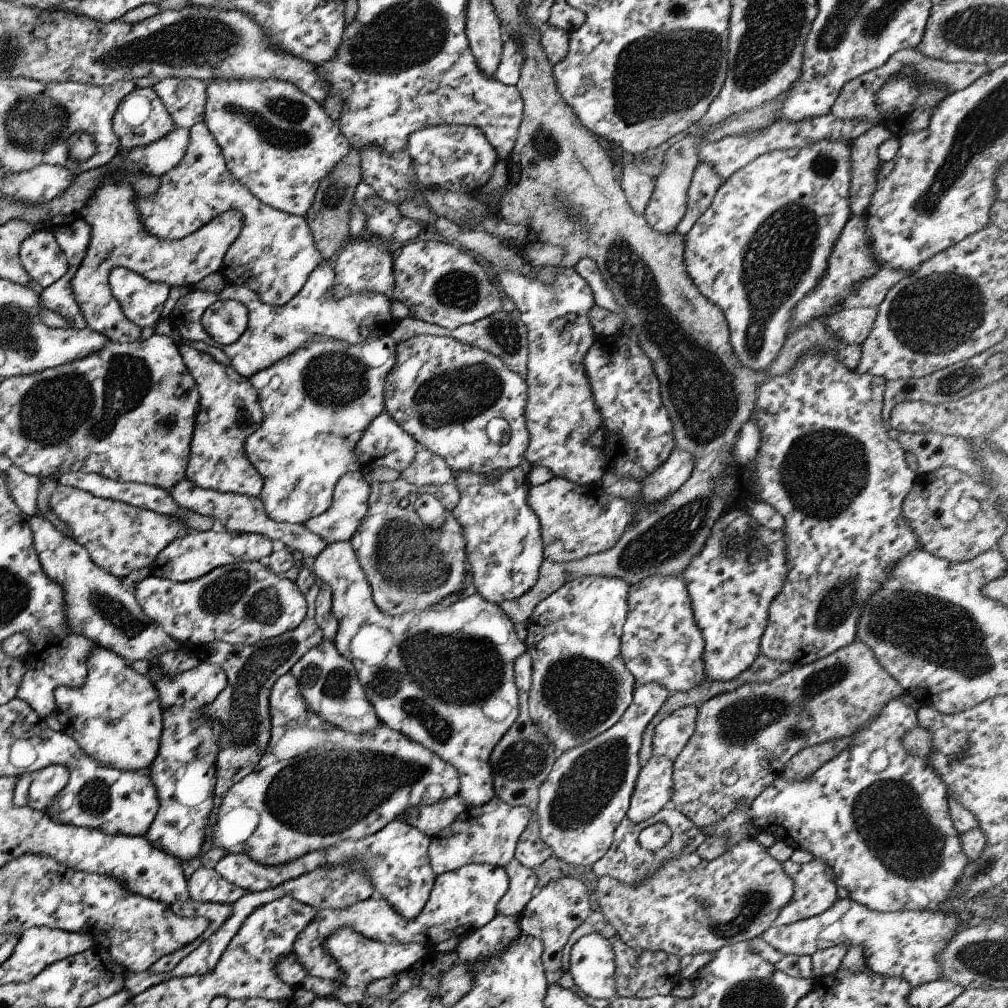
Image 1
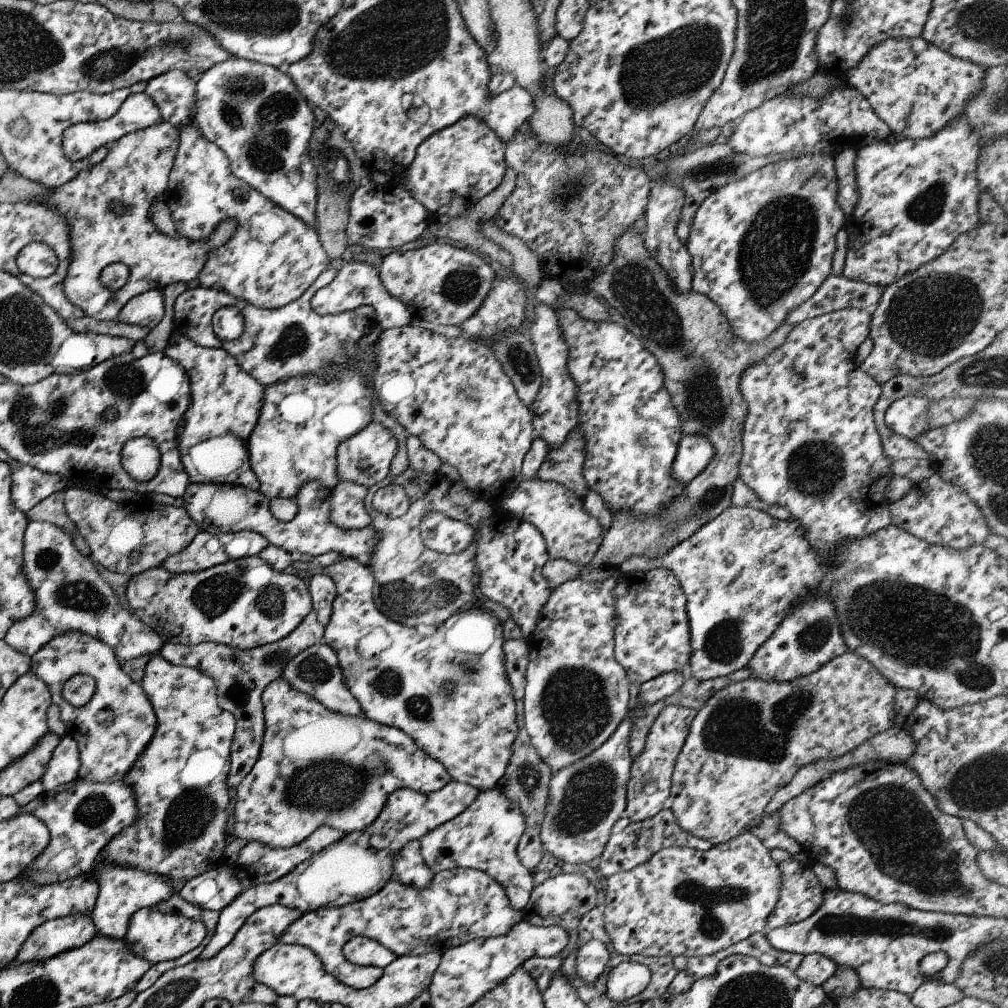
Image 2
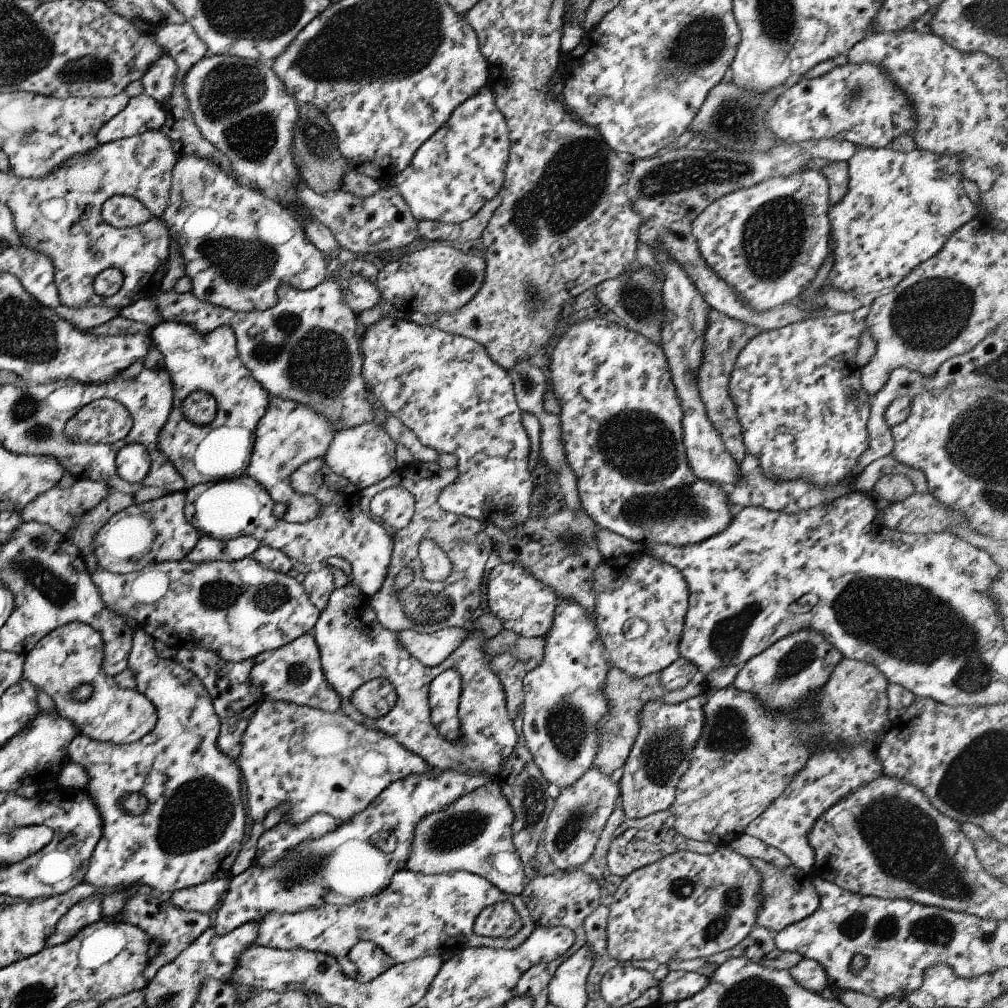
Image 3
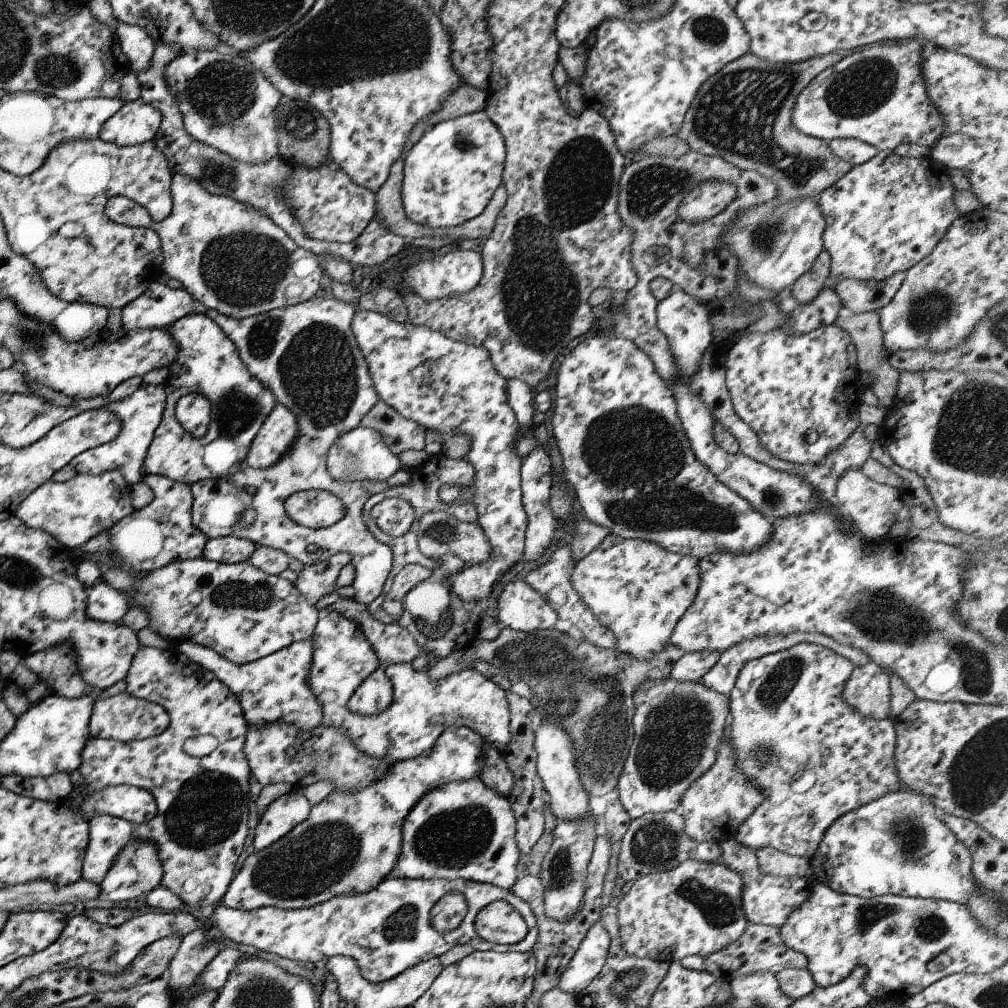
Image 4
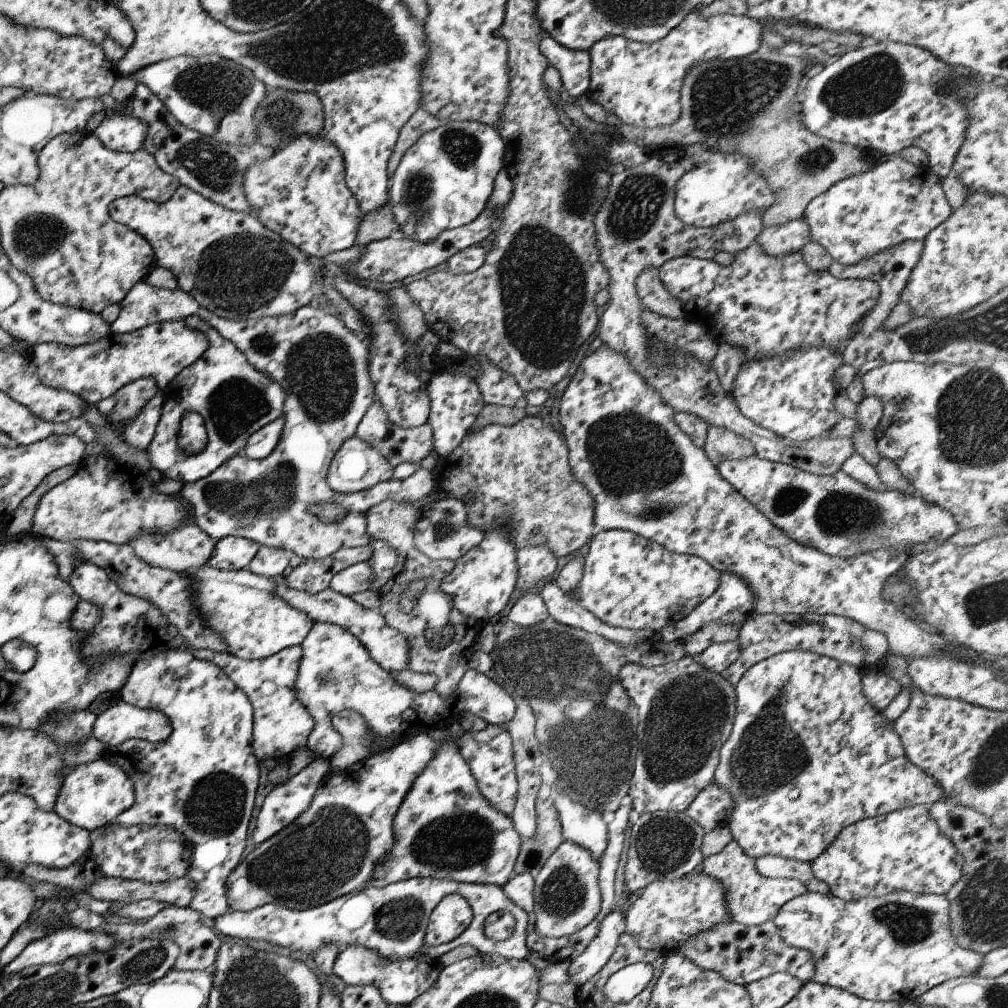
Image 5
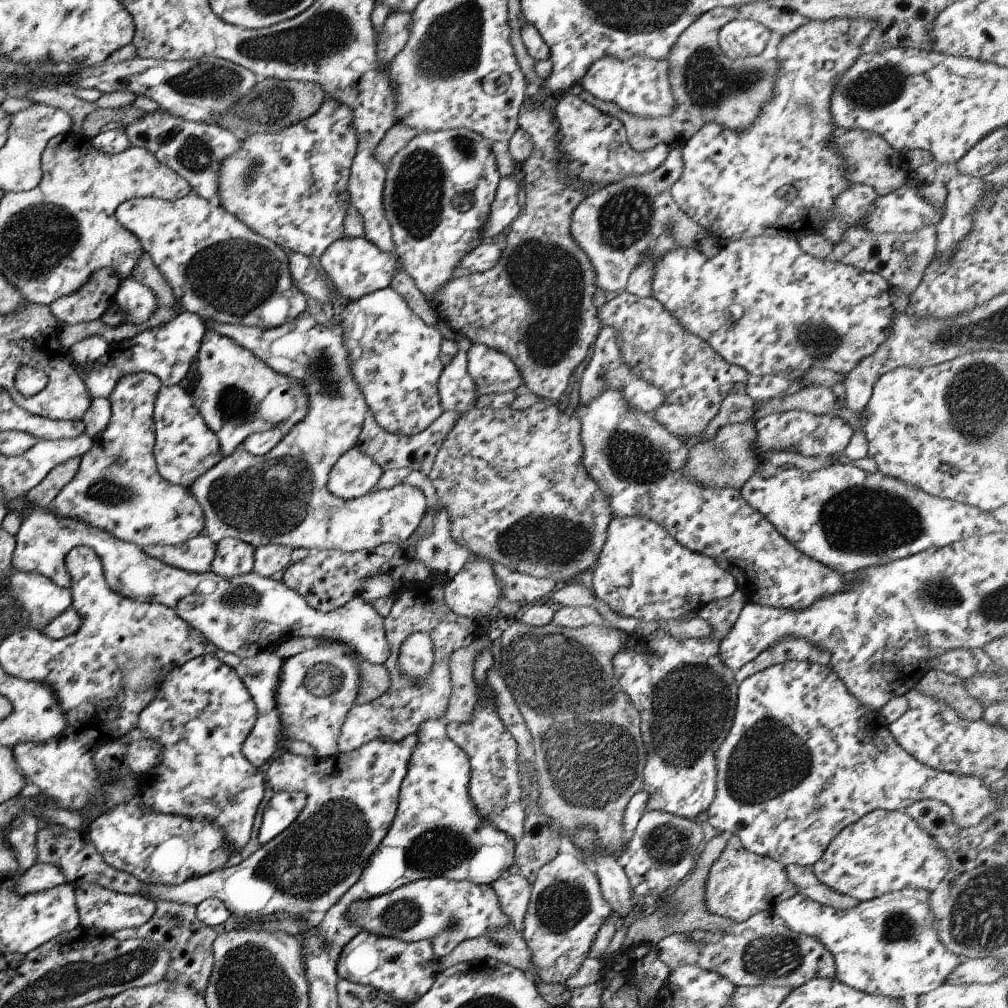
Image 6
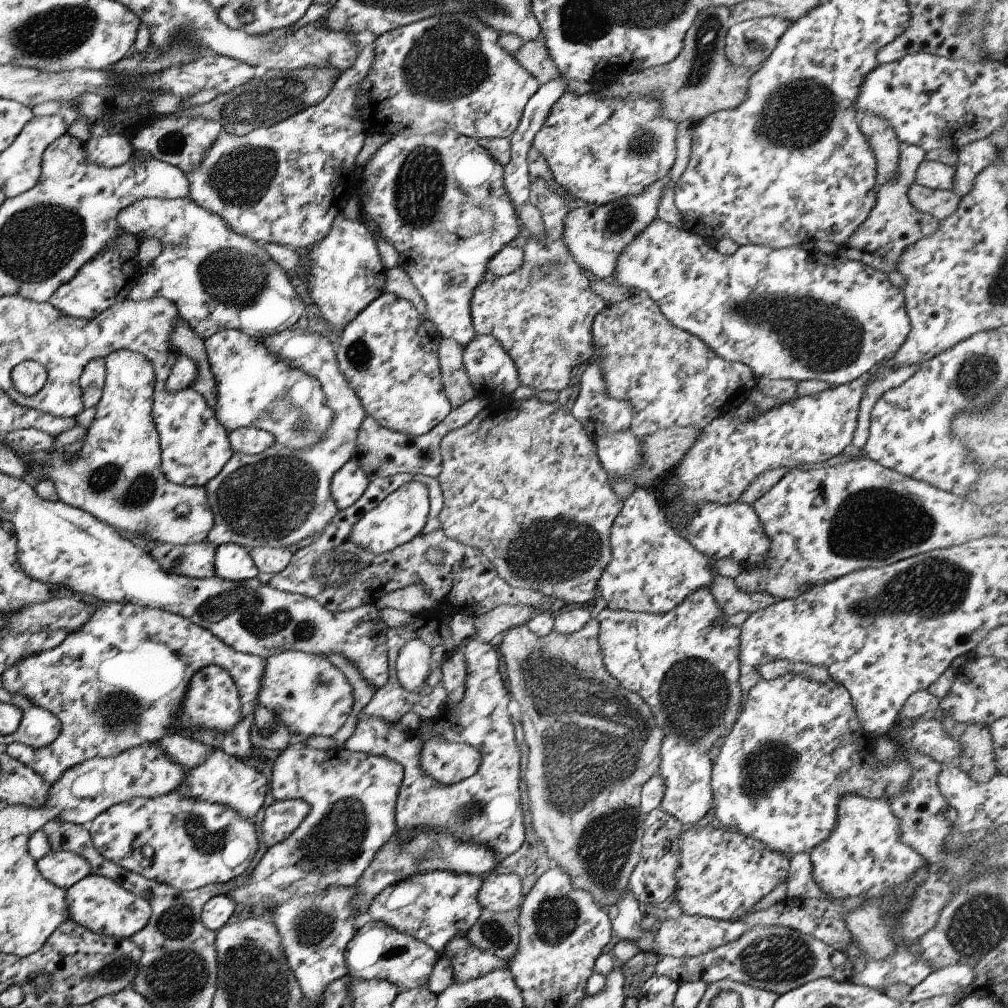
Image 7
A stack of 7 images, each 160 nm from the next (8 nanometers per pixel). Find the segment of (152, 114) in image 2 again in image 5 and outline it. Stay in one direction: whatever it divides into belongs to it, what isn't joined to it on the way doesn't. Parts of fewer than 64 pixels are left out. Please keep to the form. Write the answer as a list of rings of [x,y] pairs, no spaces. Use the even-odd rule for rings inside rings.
[[[116,111],[111,113],[113,114],[111,118],[104,116],[104,119],[92,133],[106,149],[120,153],[132,153],[139,149],[146,133],[146,124],[144,123],[144,120],[140,121],[131,116],[122,116]]]

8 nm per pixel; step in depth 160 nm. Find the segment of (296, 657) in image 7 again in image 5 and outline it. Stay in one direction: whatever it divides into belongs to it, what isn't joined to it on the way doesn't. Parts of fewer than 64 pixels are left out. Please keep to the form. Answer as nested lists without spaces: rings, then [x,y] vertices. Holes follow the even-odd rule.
[[[312,623],[299,646],[300,659],[294,680],[294,691],[296,699],[313,719],[305,745],[315,757],[329,759],[341,748],[341,737],[332,727],[331,719],[342,710],[358,712],[371,726],[374,735],[385,738],[397,735],[396,744],[410,739],[417,733],[428,734],[436,728],[447,730],[451,723],[460,722],[465,711],[480,716],[487,725],[503,726],[512,719],[514,713],[512,692],[502,683],[487,678],[471,667],[461,675],[453,694],[448,699],[442,699],[432,690],[416,693],[396,685],[392,679],[393,673],[383,670],[373,662],[366,648],[337,625]]]

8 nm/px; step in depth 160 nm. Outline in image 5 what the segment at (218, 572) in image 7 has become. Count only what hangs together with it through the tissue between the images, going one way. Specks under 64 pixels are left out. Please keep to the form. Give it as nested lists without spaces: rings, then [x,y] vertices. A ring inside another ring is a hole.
[[[229,535],[215,542],[206,564],[222,571],[247,569],[259,547],[260,544],[252,540]]]

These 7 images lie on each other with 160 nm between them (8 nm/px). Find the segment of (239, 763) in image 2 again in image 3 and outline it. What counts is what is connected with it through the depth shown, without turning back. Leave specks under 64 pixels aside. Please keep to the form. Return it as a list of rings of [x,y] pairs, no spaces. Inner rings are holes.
[[[201,648],[196,649],[178,649],[173,659],[187,670],[194,672],[194,675],[201,680],[211,697],[215,714],[220,720],[219,734],[216,740],[217,748],[228,756],[232,761],[237,760],[240,751],[240,738],[247,726],[249,717],[259,706],[263,696],[256,687],[252,687],[248,682],[248,672],[251,667],[267,658],[271,652],[262,652],[257,656],[238,663],[225,662],[213,651]]]

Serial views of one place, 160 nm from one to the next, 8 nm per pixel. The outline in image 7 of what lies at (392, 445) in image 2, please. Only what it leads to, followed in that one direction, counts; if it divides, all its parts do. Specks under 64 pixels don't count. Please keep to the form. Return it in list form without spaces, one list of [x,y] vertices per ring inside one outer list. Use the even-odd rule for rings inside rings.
[[[354,459],[347,460],[330,481],[331,498],[337,509],[344,510],[354,504],[370,481],[370,477],[365,475]]]

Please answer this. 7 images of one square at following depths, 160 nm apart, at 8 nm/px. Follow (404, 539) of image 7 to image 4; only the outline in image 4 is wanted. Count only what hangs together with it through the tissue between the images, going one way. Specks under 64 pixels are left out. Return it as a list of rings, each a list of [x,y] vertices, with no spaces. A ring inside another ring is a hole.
[[[154,282],[138,297],[121,307],[121,328],[125,331],[166,328],[173,321],[179,320],[186,314],[206,314],[236,346],[239,358],[249,374],[259,380],[264,387],[267,387],[273,393],[277,404],[288,408],[296,418],[296,437],[291,446],[275,461],[275,464],[264,469],[242,465],[229,475],[198,480],[190,484],[192,496],[190,519],[194,526],[209,539],[233,535],[250,540],[257,546],[265,545],[266,547],[282,550],[291,560],[299,560],[304,565],[324,561],[337,553],[349,553],[350,562],[354,566],[354,579],[351,584],[353,590],[355,590],[353,599],[367,606],[374,598],[377,598],[383,583],[387,580],[392,567],[392,552],[387,545],[379,543],[373,538],[368,528],[363,524],[360,512],[364,502],[370,496],[391,487],[406,485],[410,481],[410,472],[407,469],[399,468],[388,479],[381,482],[355,481],[342,483],[333,480],[328,475],[325,458],[329,447],[342,434],[359,427],[363,415],[378,399],[364,356],[350,329],[350,320],[355,311],[354,305],[343,303],[334,299],[328,293],[323,292],[321,294],[320,292],[317,296],[290,307],[271,309],[242,319],[232,319],[219,314],[216,310],[206,309],[200,302],[190,297],[185,289],[173,289],[163,283]],[[310,489],[329,491],[339,498],[346,510],[344,517],[335,524],[320,529],[304,527],[289,519],[284,511],[284,500],[293,492]],[[245,508],[255,510],[255,522],[246,530],[237,530],[235,522],[237,522],[237,518],[241,518]]]

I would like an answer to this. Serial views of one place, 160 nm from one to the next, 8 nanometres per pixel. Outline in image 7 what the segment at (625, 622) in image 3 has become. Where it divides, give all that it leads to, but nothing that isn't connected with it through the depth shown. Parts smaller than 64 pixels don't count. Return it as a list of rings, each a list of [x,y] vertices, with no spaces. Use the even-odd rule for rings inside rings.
[[[636,486],[631,496],[622,502],[621,511],[613,520],[610,529],[609,545],[610,560],[597,580],[595,594],[601,596],[610,608],[633,613],[664,614],[673,610],[697,588],[711,588],[715,576],[711,572],[711,560],[705,554],[697,552],[687,540],[672,530],[665,520],[659,502],[649,489]]]

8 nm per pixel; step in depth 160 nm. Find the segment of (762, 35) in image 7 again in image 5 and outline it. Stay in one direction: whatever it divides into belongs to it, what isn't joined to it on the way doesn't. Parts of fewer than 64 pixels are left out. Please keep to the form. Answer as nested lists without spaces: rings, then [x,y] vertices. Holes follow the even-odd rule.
[[[700,10],[691,11],[657,43],[636,43],[623,37],[605,37],[589,50],[589,86],[583,96],[615,115],[622,123],[634,127],[660,127],[671,124],[680,115],[680,88],[686,72],[699,61],[741,59],[754,53],[762,42],[762,28],[754,18],[745,15],[717,15],[703,19]]]

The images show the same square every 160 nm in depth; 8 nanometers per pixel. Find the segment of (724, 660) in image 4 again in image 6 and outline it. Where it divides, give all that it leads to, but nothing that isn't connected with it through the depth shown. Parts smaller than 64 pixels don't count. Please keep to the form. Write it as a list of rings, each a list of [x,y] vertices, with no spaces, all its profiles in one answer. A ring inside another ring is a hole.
[[[785,639],[779,641],[774,647],[761,651],[759,656],[736,670],[734,679],[739,684],[744,678],[757,671],[787,661],[805,661],[827,667],[829,659],[830,655],[827,651],[813,647],[812,644],[803,639]]]

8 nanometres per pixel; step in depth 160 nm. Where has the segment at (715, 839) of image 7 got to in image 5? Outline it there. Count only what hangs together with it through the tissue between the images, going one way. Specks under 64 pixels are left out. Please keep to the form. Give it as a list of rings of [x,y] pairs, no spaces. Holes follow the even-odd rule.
[[[731,839],[721,852],[712,854],[701,862],[702,872],[721,883],[724,894],[724,907],[730,920],[748,927],[763,924],[766,920],[772,921],[775,913],[783,904],[806,891],[805,886],[798,880],[774,879],[761,876],[754,867],[754,859],[754,857],[746,855],[741,848],[739,848],[739,845]]]

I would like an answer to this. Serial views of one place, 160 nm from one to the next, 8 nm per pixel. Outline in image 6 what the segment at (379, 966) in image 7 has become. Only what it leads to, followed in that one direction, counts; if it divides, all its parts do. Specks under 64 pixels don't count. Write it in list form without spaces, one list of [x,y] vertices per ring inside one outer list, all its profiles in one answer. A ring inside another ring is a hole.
[[[366,930],[359,931],[341,949],[336,962],[336,971],[341,979],[367,985],[388,994],[394,1001],[413,1002],[425,994],[439,972],[438,958],[434,955],[433,942],[403,942],[390,936],[379,936]]]

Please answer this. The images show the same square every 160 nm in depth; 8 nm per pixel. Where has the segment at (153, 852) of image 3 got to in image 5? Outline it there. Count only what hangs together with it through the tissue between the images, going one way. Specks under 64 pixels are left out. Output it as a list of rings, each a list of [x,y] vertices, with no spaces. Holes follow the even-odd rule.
[[[144,650],[142,657],[131,666],[128,672],[126,681],[117,693],[117,699],[124,703],[137,706],[139,708],[157,710],[163,712],[169,720],[171,734],[165,740],[156,743],[141,741],[139,739],[129,739],[122,742],[117,747],[109,747],[108,752],[102,757],[103,759],[111,759],[120,769],[126,772],[126,775],[134,784],[134,793],[136,794],[135,802],[124,810],[115,820],[109,825],[103,827],[112,827],[113,825],[131,826],[138,824],[146,825],[169,825],[177,832],[181,833],[187,846],[192,846],[191,860],[185,877],[189,877],[195,884],[196,889],[192,896],[191,902],[187,907],[191,907],[201,914],[205,922],[211,923],[218,916],[230,910],[227,906],[225,898],[225,877],[235,868],[235,865],[241,860],[243,848],[245,848],[245,838],[247,838],[247,827],[251,817],[251,808],[253,808],[253,800],[255,800],[255,790],[259,784],[259,766],[258,760],[255,758],[251,748],[252,739],[252,706],[250,700],[245,696],[245,693],[237,688],[231,679],[219,668],[216,664],[201,659],[196,659],[187,651],[165,651],[164,653],[151,653]]]

